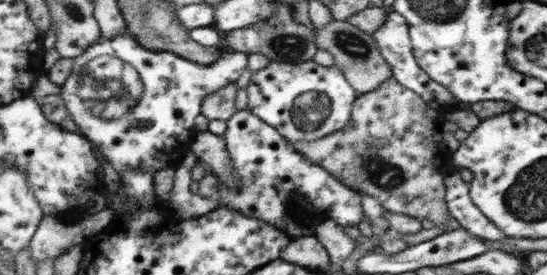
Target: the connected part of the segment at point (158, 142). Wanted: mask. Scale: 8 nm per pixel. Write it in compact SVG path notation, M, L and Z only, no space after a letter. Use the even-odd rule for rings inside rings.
M127 29L112 38L100 39L80 56L75 56L72 74L61 85L66 110L79 126L83 135L98 148L119 175L134 169L168 169L169 162L176 165L188 151L192 141L192 125L201 113L204 99L221 88L236 82L247 67L248 51L228 50L212 64L196 64L177 53L155 51L142 45Z

